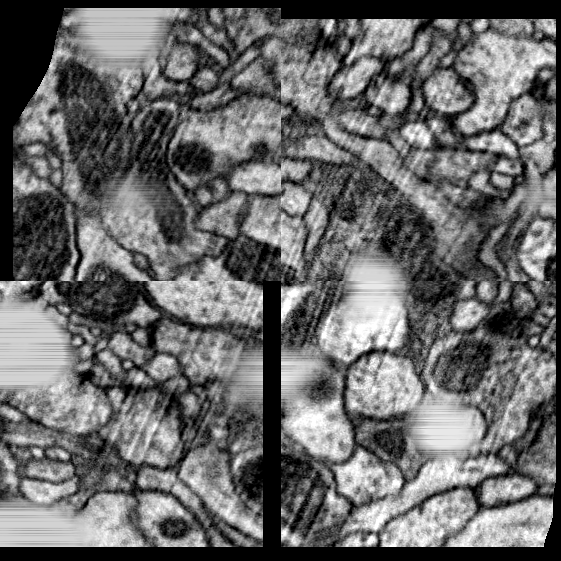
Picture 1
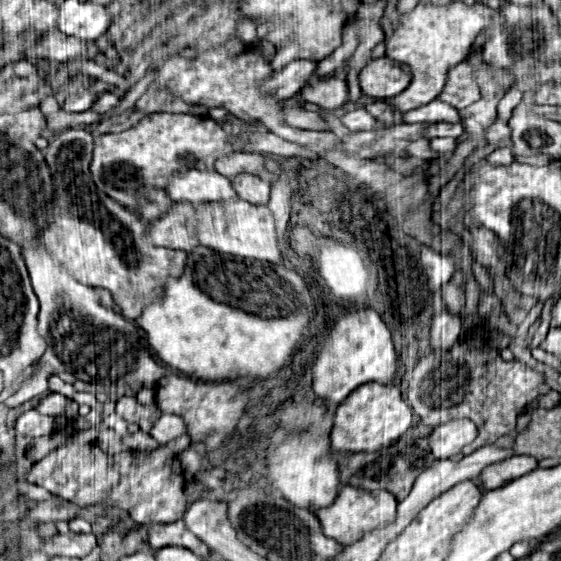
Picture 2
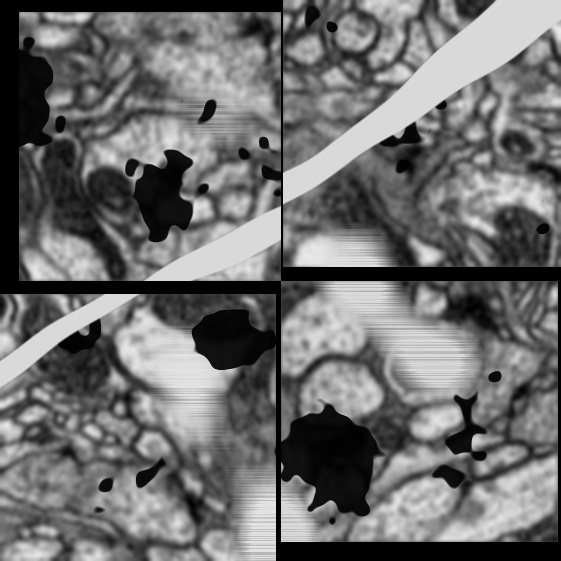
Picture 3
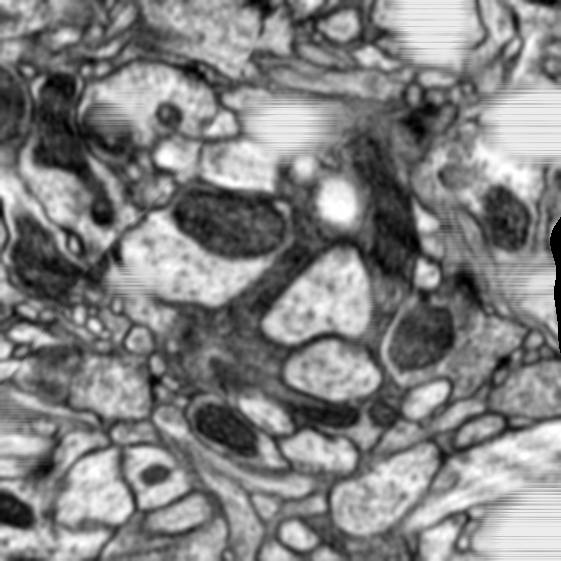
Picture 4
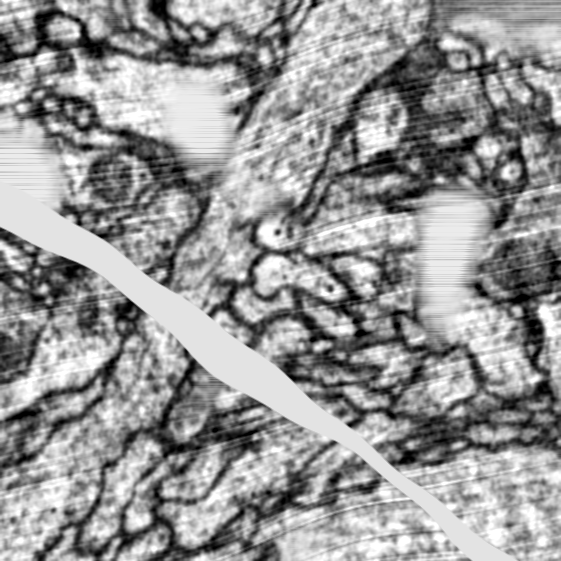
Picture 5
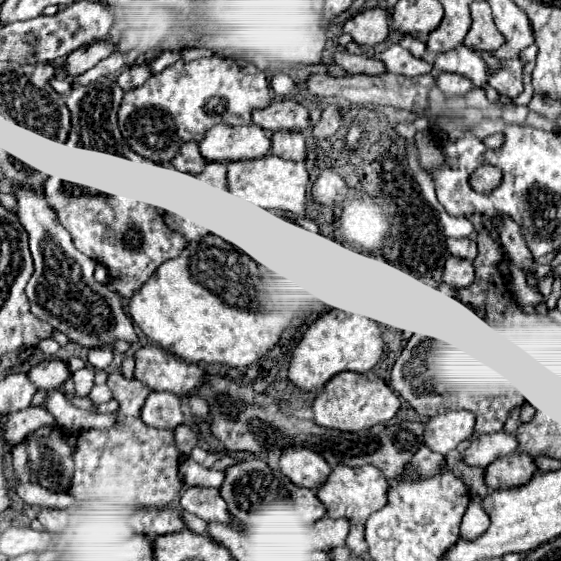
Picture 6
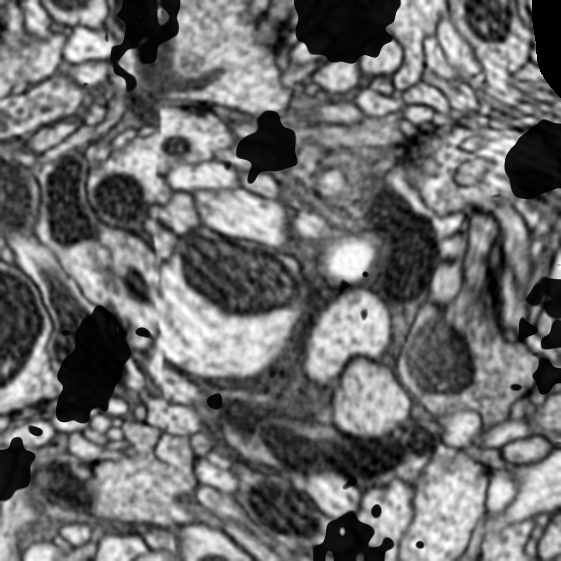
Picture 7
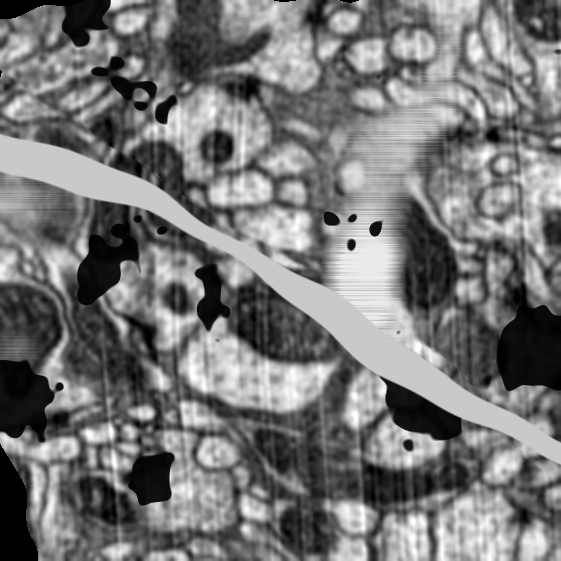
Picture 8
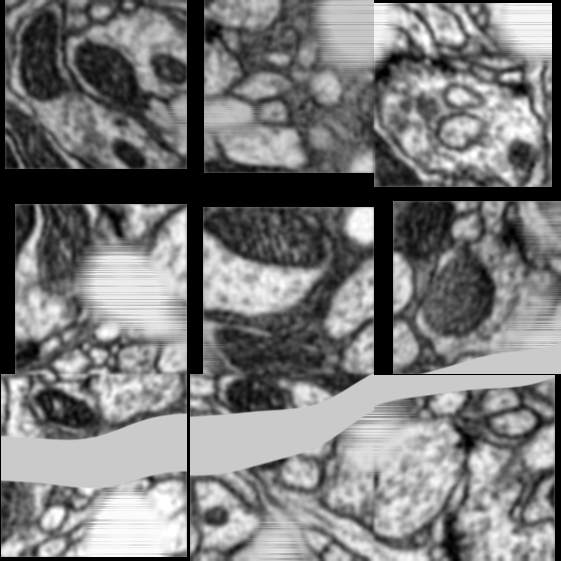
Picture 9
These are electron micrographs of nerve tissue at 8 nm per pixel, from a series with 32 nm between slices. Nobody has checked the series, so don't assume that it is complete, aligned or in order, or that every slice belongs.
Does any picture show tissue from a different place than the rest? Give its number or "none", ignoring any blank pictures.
5

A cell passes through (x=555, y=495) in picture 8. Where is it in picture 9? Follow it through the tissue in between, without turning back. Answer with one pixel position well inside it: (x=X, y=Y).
(x=522, y=422)

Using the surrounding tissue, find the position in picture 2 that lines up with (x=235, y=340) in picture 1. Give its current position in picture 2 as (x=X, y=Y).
(x=241, y=391)

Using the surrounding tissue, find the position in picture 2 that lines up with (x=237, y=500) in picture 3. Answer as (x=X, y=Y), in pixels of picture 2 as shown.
(x=233, y=476)

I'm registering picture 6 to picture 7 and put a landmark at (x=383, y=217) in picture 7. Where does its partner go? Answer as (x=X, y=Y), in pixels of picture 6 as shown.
(x=396, y=188)

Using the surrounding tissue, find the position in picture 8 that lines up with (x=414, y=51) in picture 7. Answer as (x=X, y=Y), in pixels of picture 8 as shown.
(x=450, y=44)

